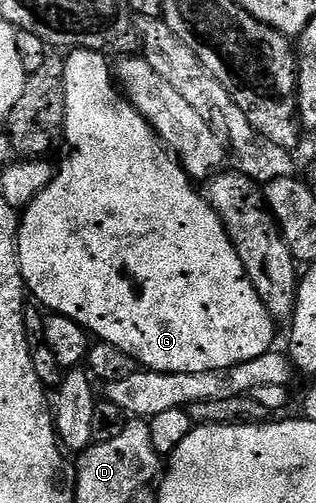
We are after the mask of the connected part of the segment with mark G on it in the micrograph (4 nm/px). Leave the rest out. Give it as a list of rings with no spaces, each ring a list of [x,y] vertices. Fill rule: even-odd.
[[[76,48],[69,53],[70,57],[65,57],[64,60],[64,79],[66,80],[66,106],[64,109],[64,140],[70,143],[70,157],[63,162],[62,165],[57,165],[54,173],[54,178],[49,185],[29,205],[24,208],[20,216],[18,225],[18,265],[22,271],[22,281],[26,283],[29,295],[43,309],[49,310],[51,313],[59,316],[67,316],[77,322],[80,327],[85,328],[91,337],[97,338],[104,343],[110,343],[114,347],[118,347],[123,354],[131,361],[139,360],[143,369],[151,372],[171,372],[172,374],[204,374],[205,372],[215,372],[216,370],[224,370],[228,366],[236,366],[240,362],[252,362],[252,358],[260,358],[265,352],[271,351],[275,347],[274,344],[274,327],[276,321],[270,315],[269,310],[260,302],[258,291],[252,286],[252,282],[248,278],[248,274],[244,270],[244,266],[240,262],[240,254],[236,254],[234,244],[230,241],[230,236],[226,232],[226,227],[222,225],[222,219],[216,214],[216,210],[212,210],[212,206],[207,202],[205,195],[201,191],[198,192],[195,181],[190,178],[185,168],[181,163],[168,151],[165,144],[158,139],[158,133],[151,128],[148,121],[130,105],[129,100],[116,87],[115,77],[112,75],[112,64],[105,55],[99,52],[93,52],[90,48]]]

